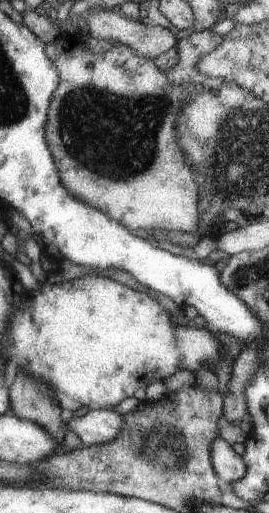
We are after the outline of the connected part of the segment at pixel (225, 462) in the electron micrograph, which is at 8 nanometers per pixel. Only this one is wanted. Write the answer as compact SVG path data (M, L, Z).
M219 437L212 443L213 467L229 483L237 483L247 471L244 459L225 439Z

